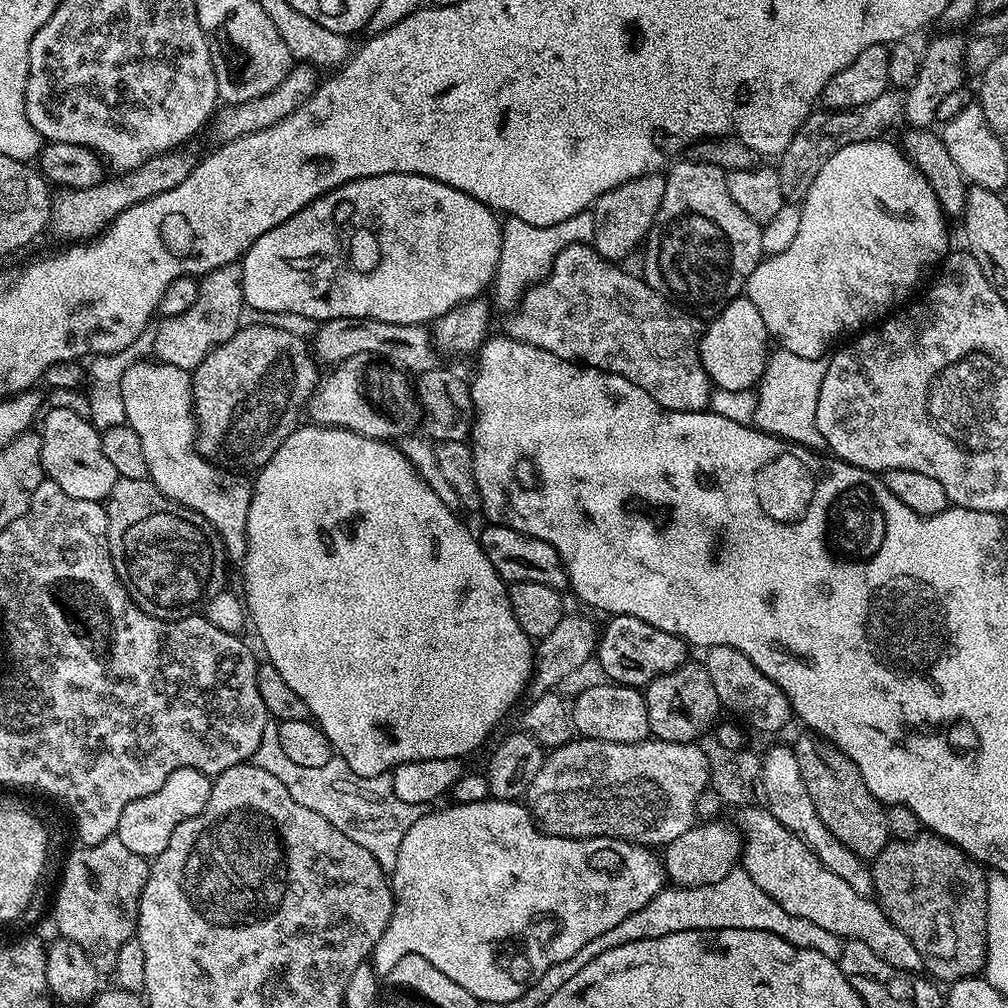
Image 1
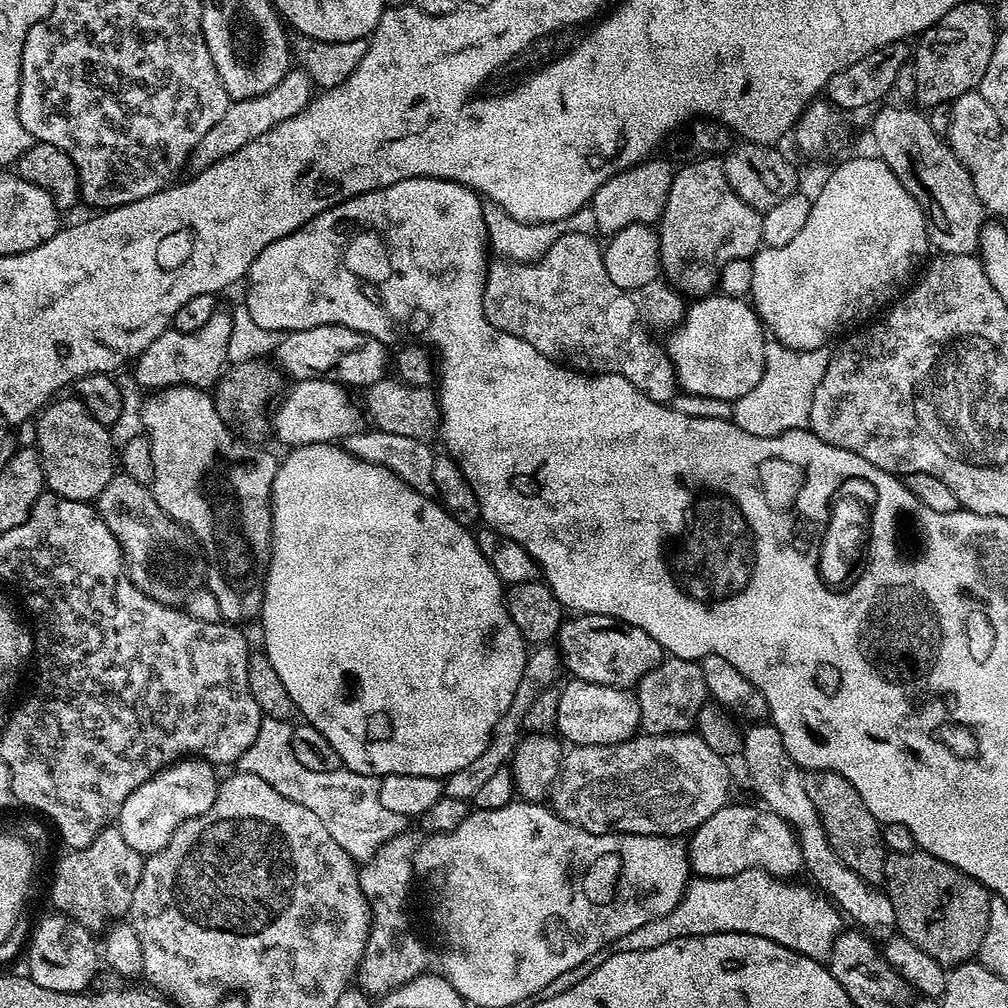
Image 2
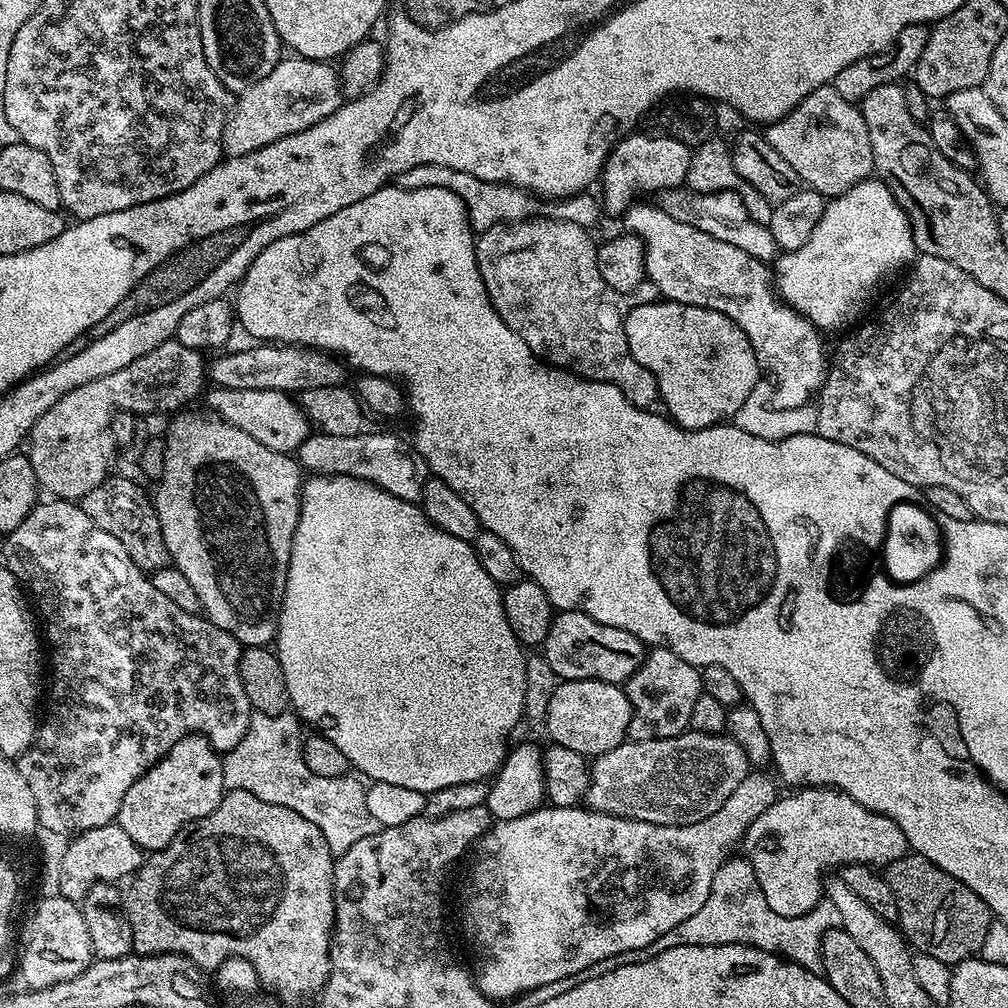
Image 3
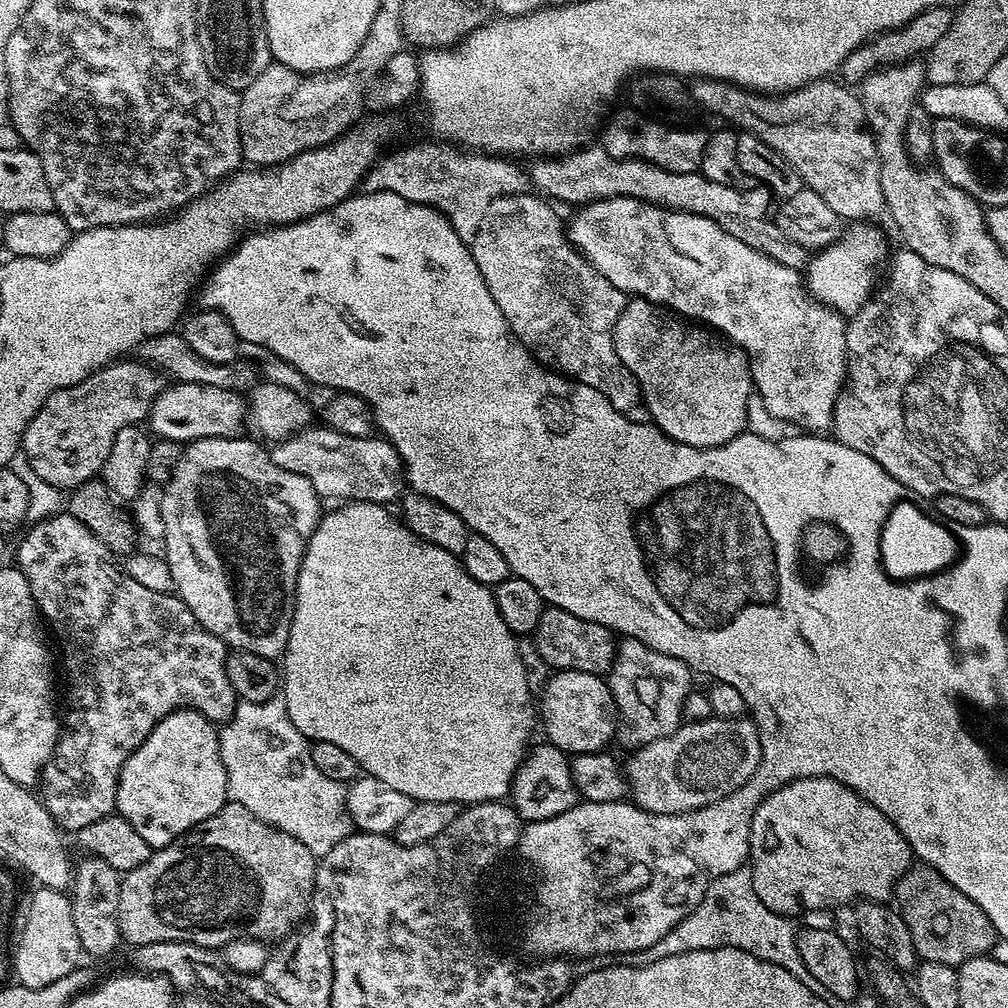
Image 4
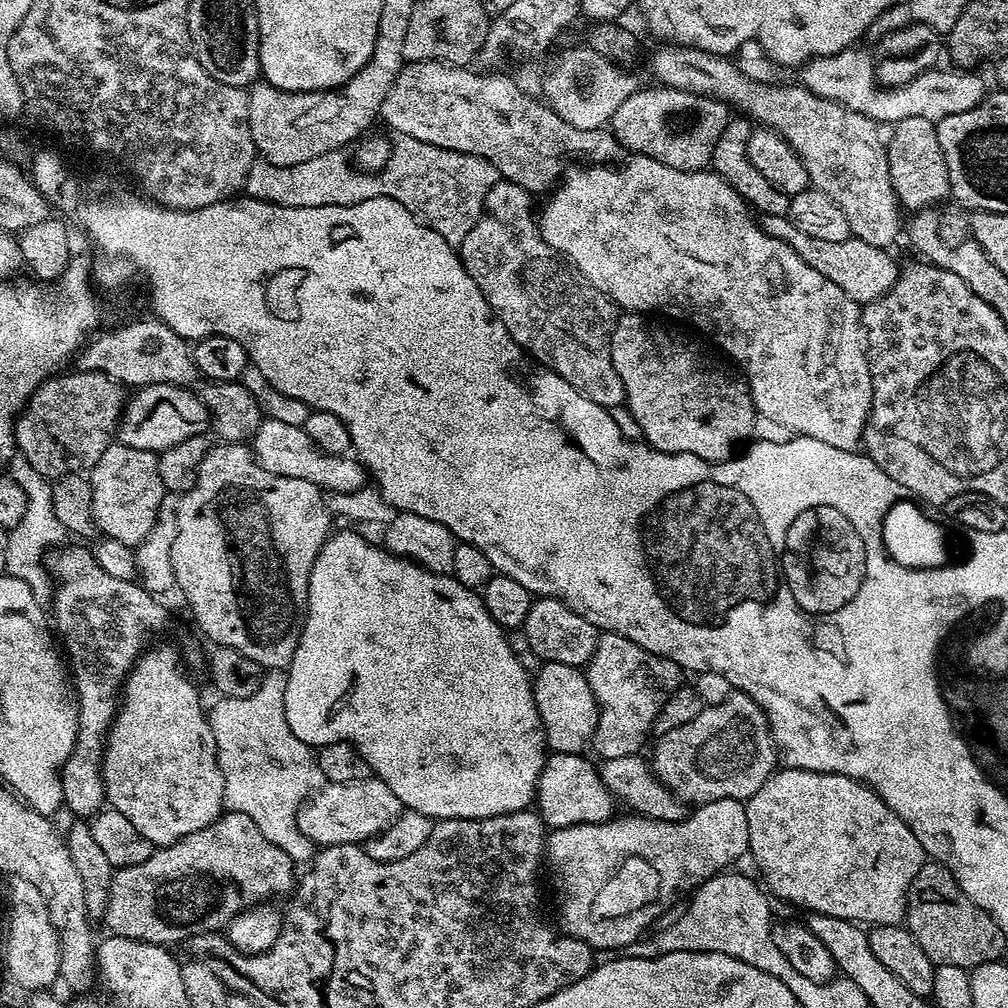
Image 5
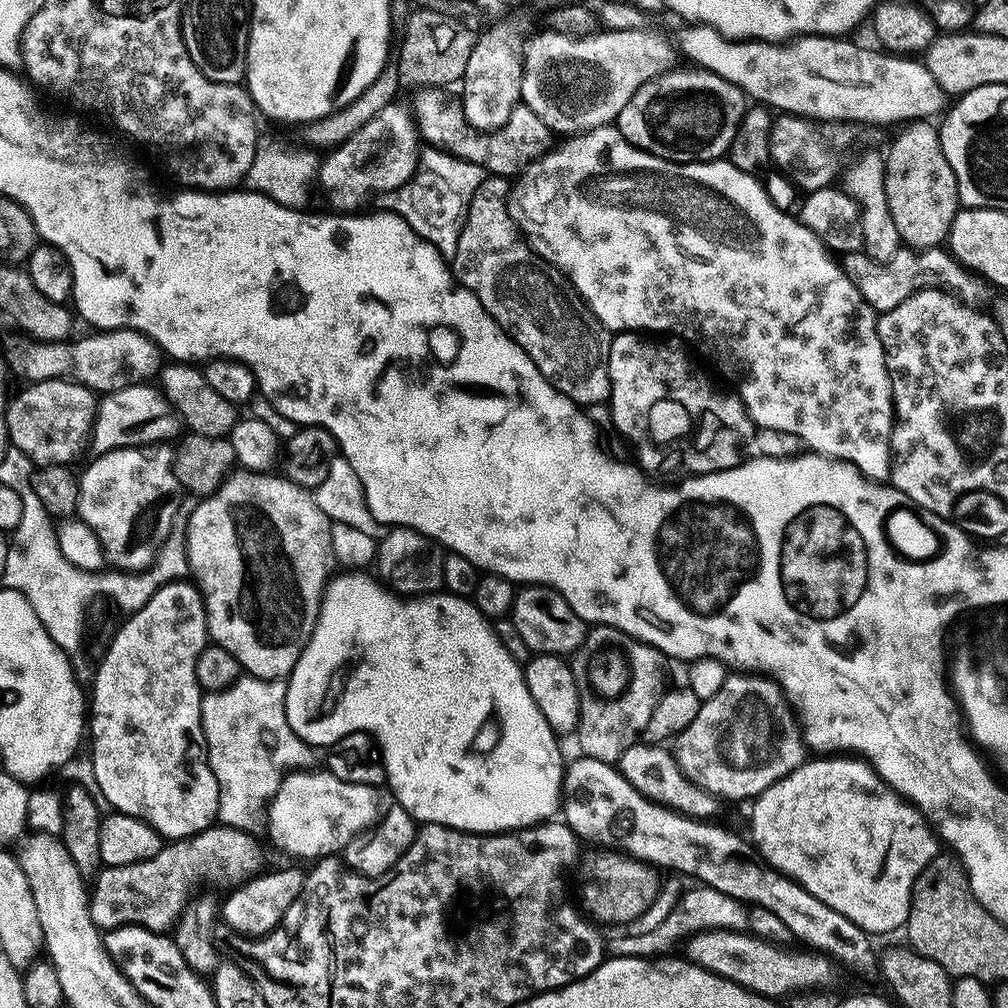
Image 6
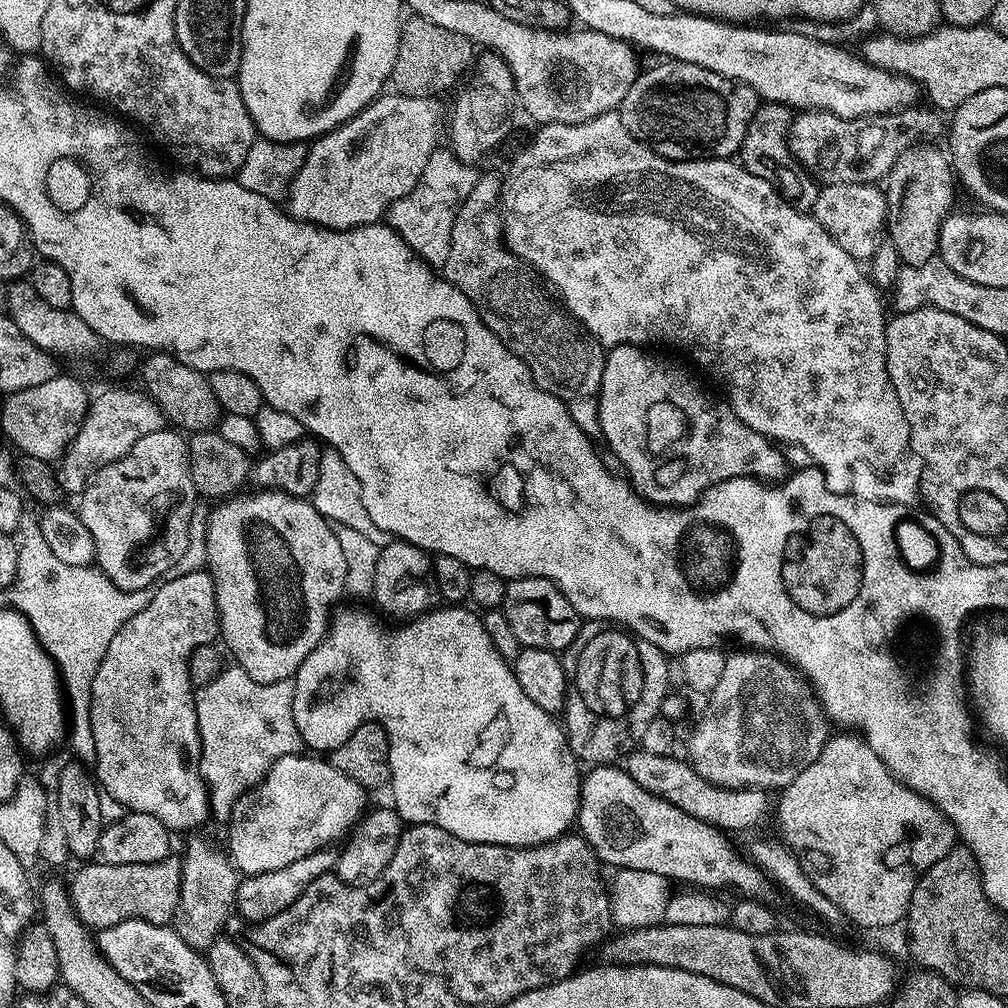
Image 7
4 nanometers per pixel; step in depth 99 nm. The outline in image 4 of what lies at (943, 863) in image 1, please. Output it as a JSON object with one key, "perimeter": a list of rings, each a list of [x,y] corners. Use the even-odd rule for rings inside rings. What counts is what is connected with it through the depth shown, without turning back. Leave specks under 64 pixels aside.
{"perimeter":[[[913,863],[896,884],[894,904],[900,917],[910,926],[916,955],[921,961],[946,962],[953,966],[964,964],[970,958],[987,956],[998,939],[990,918],[962,890],[958,890],[938,870],[928,864]]]}

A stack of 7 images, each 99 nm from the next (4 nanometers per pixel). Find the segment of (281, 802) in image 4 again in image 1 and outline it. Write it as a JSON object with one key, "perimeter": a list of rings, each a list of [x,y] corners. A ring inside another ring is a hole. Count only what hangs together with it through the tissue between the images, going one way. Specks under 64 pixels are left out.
{"perimeter":[[[272,722],[266,726],[251,763],[274,774],[274,778],[278,778],[278,782],[290,790],[290,798],[294,798],[294,802],[314,810],[314,814],[322,814],[322,818],[338,826],[346,838],[354,838],[358,846],[366,846],[366,850],[374,854],[385,870],[391,870],[398,862],[398,846],[406,830],[410,830],[410,826],[414,826],[414,822],[418,822],[418,818],[426,811],[423,804],[407,804],[399,800],[392,793],[391,779],[354,774],[345,760],[334,758],[321,768],[297,766],[290,762],[290,757],[282,751],[279,727]]]}

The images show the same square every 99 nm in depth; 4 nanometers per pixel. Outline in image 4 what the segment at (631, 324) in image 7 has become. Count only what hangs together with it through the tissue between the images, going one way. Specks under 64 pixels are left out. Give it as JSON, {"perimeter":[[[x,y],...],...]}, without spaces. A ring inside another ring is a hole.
{"perimeter":[[[626,196],[610,198],[609,200],[594,200],[590,204],[583,205],[577,212],[580,213],[573,218],[572,224],[570,220],[567,225],[568,239],[576,247],[577,252],[592,263],[594,270],[598,270],[598,274],[602,274],[612,283],[612,287],[617,288],[619,292],[625,293],[629,297],[659,304],[675,312],[681,318],[699,322],[741,348],[748,355],[748,365],[752,371],[755,395],[764,401],[765,409],[774,418],[785,419],[786,422],[793,423],[799,430],[808,434],[824,434],[831,429],[836,400],[840,397],[840,393],[844,391],[848,379],[848,351],[846,350],[848,325],[845,317],[841,316],[839,312],[827,308],[825,304],[821,304],[819,300],[814,299],[806,287],[805,277],[797,269],[782,266],[782,262],[774,262],[774,258],[766,258],[766,254],[746,246],[746,242],[734,238],[734,234],[728,234],[726,230],[722,230],[722,226],[718,226],[718,222],[714,222],[702,214],[676,212],[672,208],[660,208],[657,204],[647,204],[638,198]]]}

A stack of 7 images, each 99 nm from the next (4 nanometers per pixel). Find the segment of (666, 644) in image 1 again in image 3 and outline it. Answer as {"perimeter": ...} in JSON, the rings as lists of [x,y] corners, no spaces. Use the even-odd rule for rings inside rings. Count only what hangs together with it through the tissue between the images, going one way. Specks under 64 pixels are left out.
{"perimeter":[[[557,611],[550,634],[544,639],[542,655],[560,680],[597,680],[624,686],[644,661],[646,646],[630,630],[594,622],[594,618],[581,612]]]}

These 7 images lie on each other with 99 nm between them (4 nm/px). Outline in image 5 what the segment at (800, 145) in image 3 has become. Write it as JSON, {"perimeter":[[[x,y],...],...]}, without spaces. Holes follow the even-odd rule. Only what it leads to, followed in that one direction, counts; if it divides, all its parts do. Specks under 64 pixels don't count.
{"perimeter":[[[660,46],[652,56],[653,81],[665,88],[709,96],[731,106],[757,125],[773,128],[802,158],[808,182],[830,198],[846,216],[852,236],[875,248],[887,249],[902,232],[902,208],[894,193],[889,172],[887,145],[877,121],[840,103],[818,98],[799,83],[763,84],[746,78],[735,59],[715,56],[706,50]]]}

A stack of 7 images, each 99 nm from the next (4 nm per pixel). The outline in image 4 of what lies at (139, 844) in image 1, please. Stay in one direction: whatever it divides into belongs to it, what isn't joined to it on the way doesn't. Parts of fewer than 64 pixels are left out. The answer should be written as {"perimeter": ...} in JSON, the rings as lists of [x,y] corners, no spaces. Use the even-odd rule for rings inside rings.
{"perimeter":[[[180,708],[162,718],[140,746],[126,758],[116,783],[116,812],[153,848],[164,848],[198,822],[206,822],[222,806],[229,803],[226,766],[220,757],[220,733],[217,725],[193,708]]]}

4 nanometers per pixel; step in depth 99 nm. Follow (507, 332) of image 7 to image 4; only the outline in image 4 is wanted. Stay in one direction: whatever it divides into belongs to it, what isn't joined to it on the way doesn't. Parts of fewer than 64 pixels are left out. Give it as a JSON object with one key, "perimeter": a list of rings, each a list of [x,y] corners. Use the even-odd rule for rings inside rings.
{"perimeter":[[[523,192],[517,196],[494,198],[486,210],[486,218],[482,218],[482,226],[478,226],[478,234],[474,234],[470,242],[472,257],[478,262],[478,270],[482,270],[490,298],[498,302],[498,310],[502,310],[510,330],[535,359],[570,380],[594,386],[598,394],[610,398],[614,410],[631,413],[631,408],[641,403],[640,387],[634,374],[630,374],[618,358],[612,337],[618,314],[625,306],[625,293],[612,287],[612,283],[577,252],[568,239],[565,221],[560,221],[559,214],[551,207],[553,205],[540,194]]]}

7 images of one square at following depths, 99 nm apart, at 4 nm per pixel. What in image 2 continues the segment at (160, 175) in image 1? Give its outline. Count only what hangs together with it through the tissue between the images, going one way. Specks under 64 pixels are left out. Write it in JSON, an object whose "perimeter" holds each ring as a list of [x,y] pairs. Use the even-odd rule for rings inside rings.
{"perimeter":[[[289,70],[276,86],[266,90],[266,94],[258,94],[245,100],[232,100],[226,114],[222,114],[222,122],[214,122],[214,126],[210,126],[210,130],[202,134],[198,146],[194,146],[190,164],[193,164],[196,172],[201,172],[214,166],[214,162],[222,162],[222,158],[234,154],[234,150],[242,150],[242,146],[254,142],[254,138],[262,138],[266,130],[274,130],[278,122],[294,118],[294,114],[298,114],[313,98],[314,85],[307,73],[303,70]]]}

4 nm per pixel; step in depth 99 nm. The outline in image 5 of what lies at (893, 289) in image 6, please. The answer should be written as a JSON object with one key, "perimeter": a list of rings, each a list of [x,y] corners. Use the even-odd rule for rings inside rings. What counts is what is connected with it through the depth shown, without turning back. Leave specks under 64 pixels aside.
{"perimeter":[[[787,216],[763,217],[762,227],[766,234],[789,244],[798,254],[798,258],[806,262],[806,266],[818,270],[818,274],[830,278],[834,286],[846,290],[846,294],[850,294],[850,298],[854,298],[856,304],[863,306],[874,302],[894,286],[898,267],[896,268],[895,262],[892,261],[891,251],[875,248],[855,238],[842,242],[826,242],[822,238],[814,238],[811,234],[802,234],[802,230],[798,230],[798,226],[794,226]]]}

